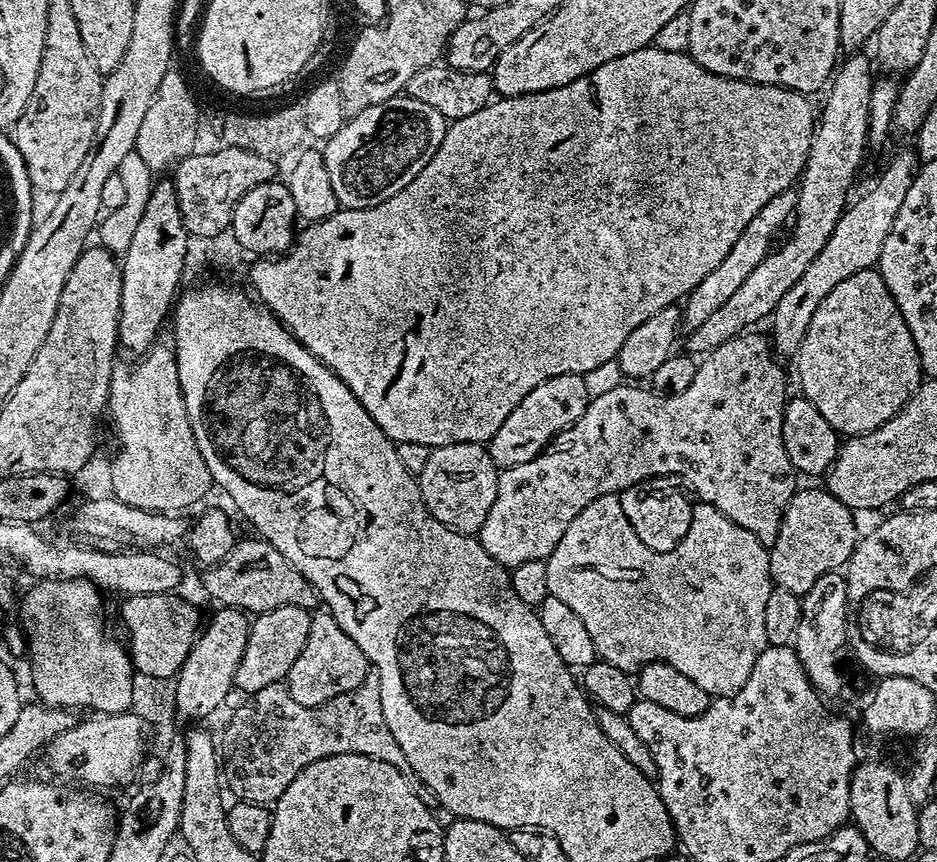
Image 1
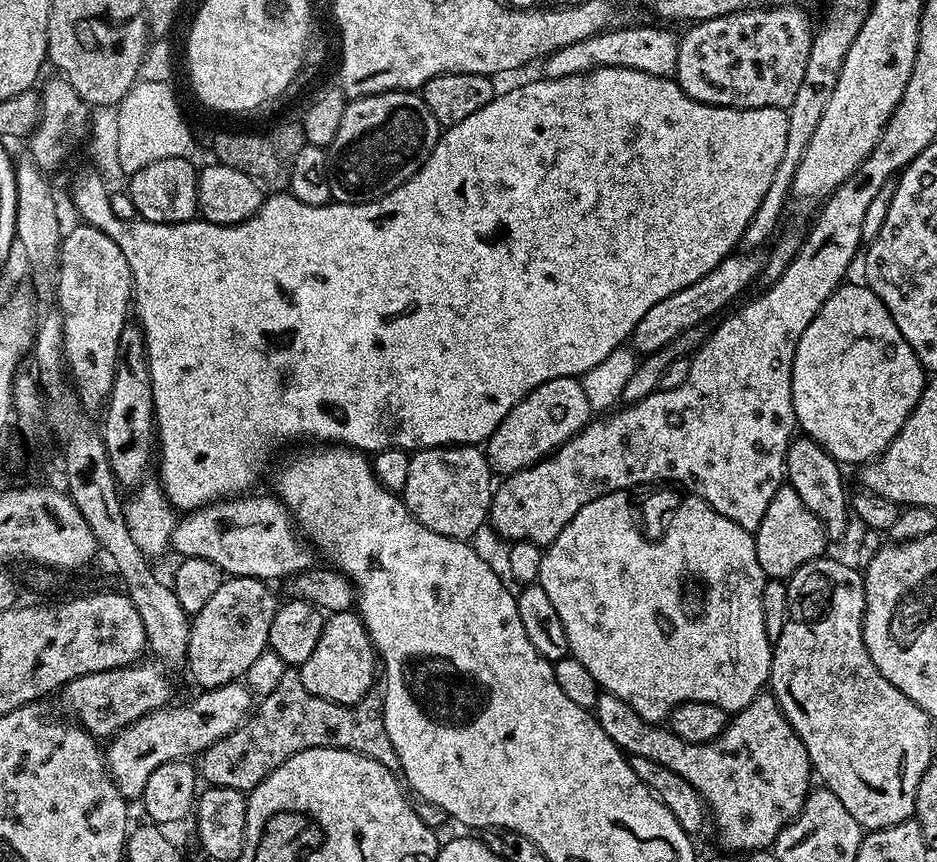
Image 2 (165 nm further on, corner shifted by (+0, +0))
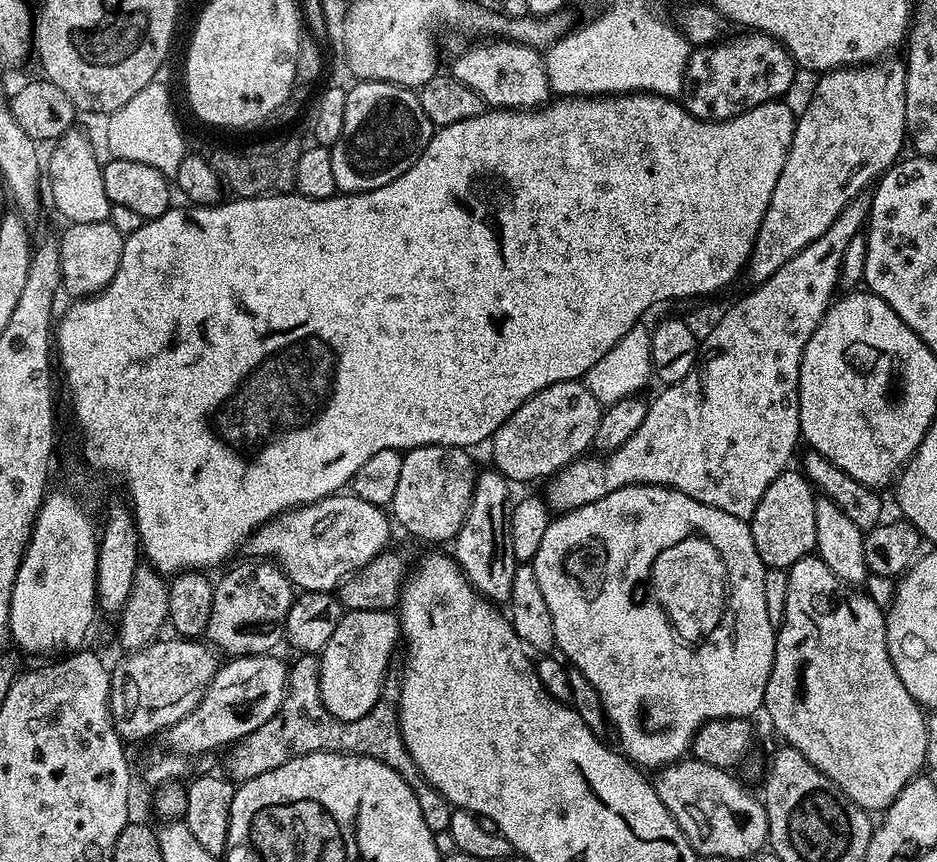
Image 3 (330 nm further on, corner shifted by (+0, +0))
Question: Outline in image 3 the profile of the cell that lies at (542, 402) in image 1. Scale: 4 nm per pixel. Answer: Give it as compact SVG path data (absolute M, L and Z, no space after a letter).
M557 380L555 384L546 386L538 394L534 394L514 414L496 431L496 435L491 437L492 460L495 471L508 477L509 481L516 480L536 480L539 476L551 478L560 469L571 464L573 460L581 459L585 455L584 451L592 448L594 430L598 430L598 422L602 405L600 401L590 394L587 384L580 380Z

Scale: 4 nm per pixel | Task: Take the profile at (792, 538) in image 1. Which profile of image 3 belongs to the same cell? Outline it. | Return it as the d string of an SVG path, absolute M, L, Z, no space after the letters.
M792 471L780 472L778 478L766 486L766 494L762 494L750 521L754 546L762 563L770 568L787 570L816 546L814 510L818 496L803 471Z

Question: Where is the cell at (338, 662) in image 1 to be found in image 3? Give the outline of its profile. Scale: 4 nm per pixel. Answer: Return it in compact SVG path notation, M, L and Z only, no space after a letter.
M345 611L338 622L338 630L330 634L330 642L326 642L319 653L320 697L334 718L357 720L376 705L386 684L384 675L388 672L392 651L401 640L402 625L395 611Z

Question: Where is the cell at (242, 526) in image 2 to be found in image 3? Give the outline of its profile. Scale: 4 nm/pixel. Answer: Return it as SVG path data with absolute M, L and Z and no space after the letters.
M333 494L276 516L248 538L246 552L252 558L277 558L284 573L297 589L306 592L332 592L389 547L388 539L392 536L392 528L394 529L393 521L381 505L362 502L362 498L351 494Z

